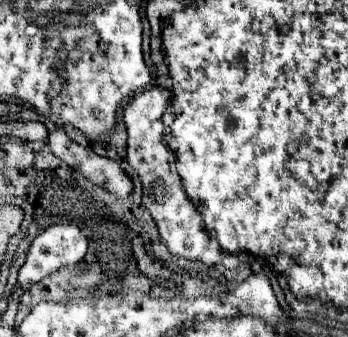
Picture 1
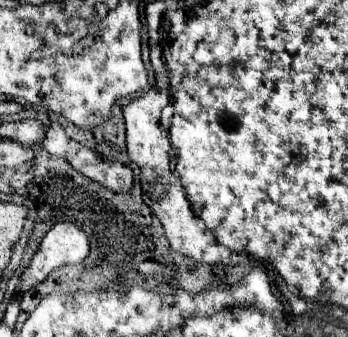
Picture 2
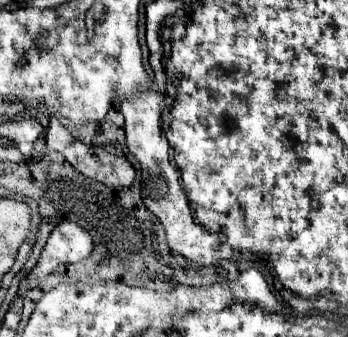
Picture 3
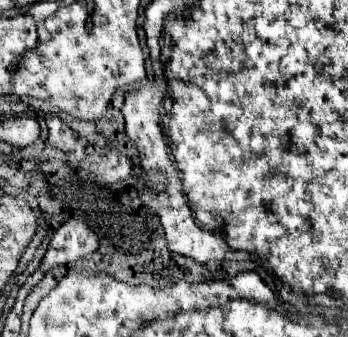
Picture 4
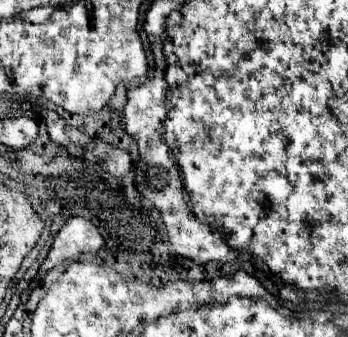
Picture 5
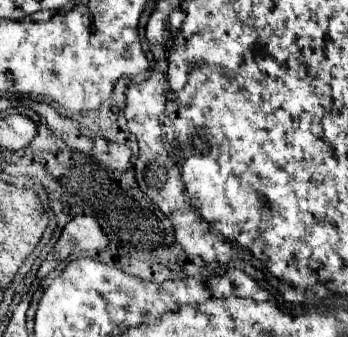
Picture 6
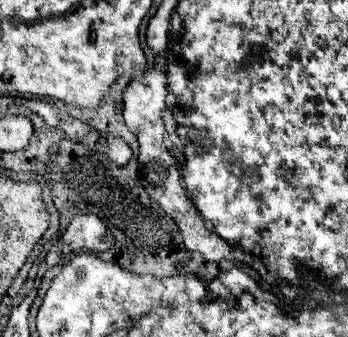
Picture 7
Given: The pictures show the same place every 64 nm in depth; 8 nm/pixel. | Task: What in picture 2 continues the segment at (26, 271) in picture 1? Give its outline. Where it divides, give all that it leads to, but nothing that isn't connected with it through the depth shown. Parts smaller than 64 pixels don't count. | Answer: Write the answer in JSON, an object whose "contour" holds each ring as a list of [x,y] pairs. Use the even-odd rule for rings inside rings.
{"contour":[[[70,222],[54,224],[42,238],[42,244],[32,258],[32,264],[22,274],[22,280],[44,282],[46,276],[64,264],[78,264],[90,252],[88,236]]]}

